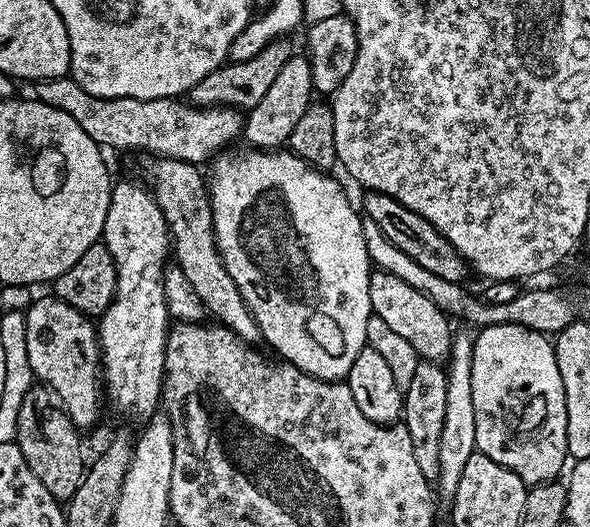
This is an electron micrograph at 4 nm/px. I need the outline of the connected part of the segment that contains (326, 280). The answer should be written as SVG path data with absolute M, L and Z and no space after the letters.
M254 147L244 148L244 153L223 151L210 162L209 188L211 191L211 210L215 220L215 242L219 248L229 275L233 275L233 283L237 283L237 291L245 299L249 311L253 311L253 319L257 319L257 327L261 327L261 335L266 344L271 344L279 352L278 356L287 364L297 367L310 377L322 381L341 381L346 378L349 367L353 367L353 359L367 345L367 320L373 316L369 303L369 279L373 266L369 259L369 251L365 247L363 234L363 217L360 210L351 206L347 193L331 178L330 172L314 169L307 161L302 161L296 153L290 151L264 151Z

